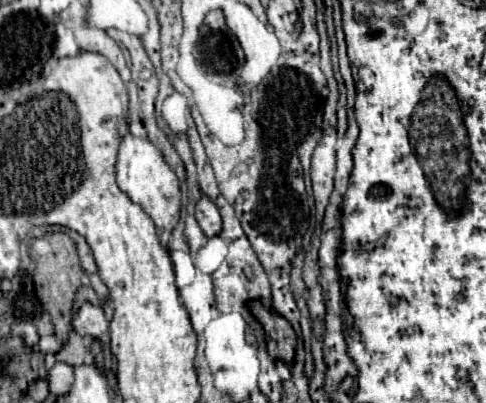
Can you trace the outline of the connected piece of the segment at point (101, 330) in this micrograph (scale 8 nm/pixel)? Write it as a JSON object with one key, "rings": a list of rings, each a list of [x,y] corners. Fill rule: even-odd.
{"rings":[[[85,302],[77,314],[73,314],[73,330],[79,334],[79,336],[93,336],[101,342],[101,346],[107,346],[109,344],[109,334],[107,334],[107,318],[103,314],[103,308],[99,306],[93,306],[89,302]]]}

